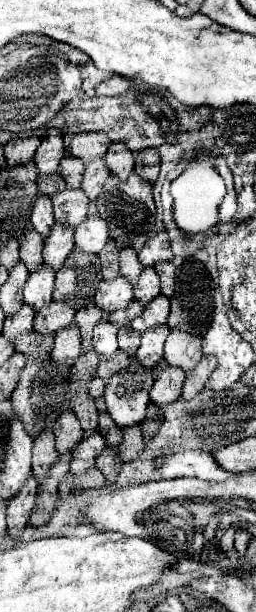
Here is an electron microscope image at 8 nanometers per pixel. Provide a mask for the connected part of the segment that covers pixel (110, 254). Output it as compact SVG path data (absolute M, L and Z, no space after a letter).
M112 239L104 247L104 251L100 253L100 263L102 263L104 279L114 279L114 277L120 275L118 273L118 247L116 247L116 243Z

